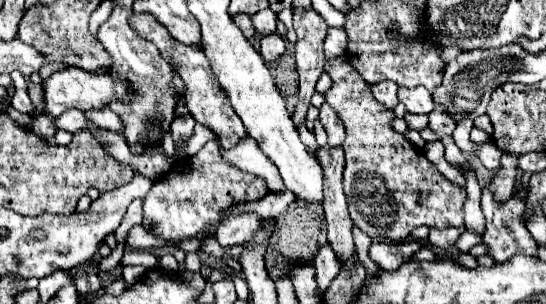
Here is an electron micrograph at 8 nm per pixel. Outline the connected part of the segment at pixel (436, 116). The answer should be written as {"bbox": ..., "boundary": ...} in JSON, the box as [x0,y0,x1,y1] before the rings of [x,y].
{"bbox":[428,104,456,140],"boundary":[[[436,104],[434,112],[430,112],[428,116],[430,116],[428,126],[438,134],[438,140],[442,140],[442,136],[454,132],[456,122],[452,116],[448,116],[448,112],[444,112],[444,108],[440,108],[440,104]]]}

